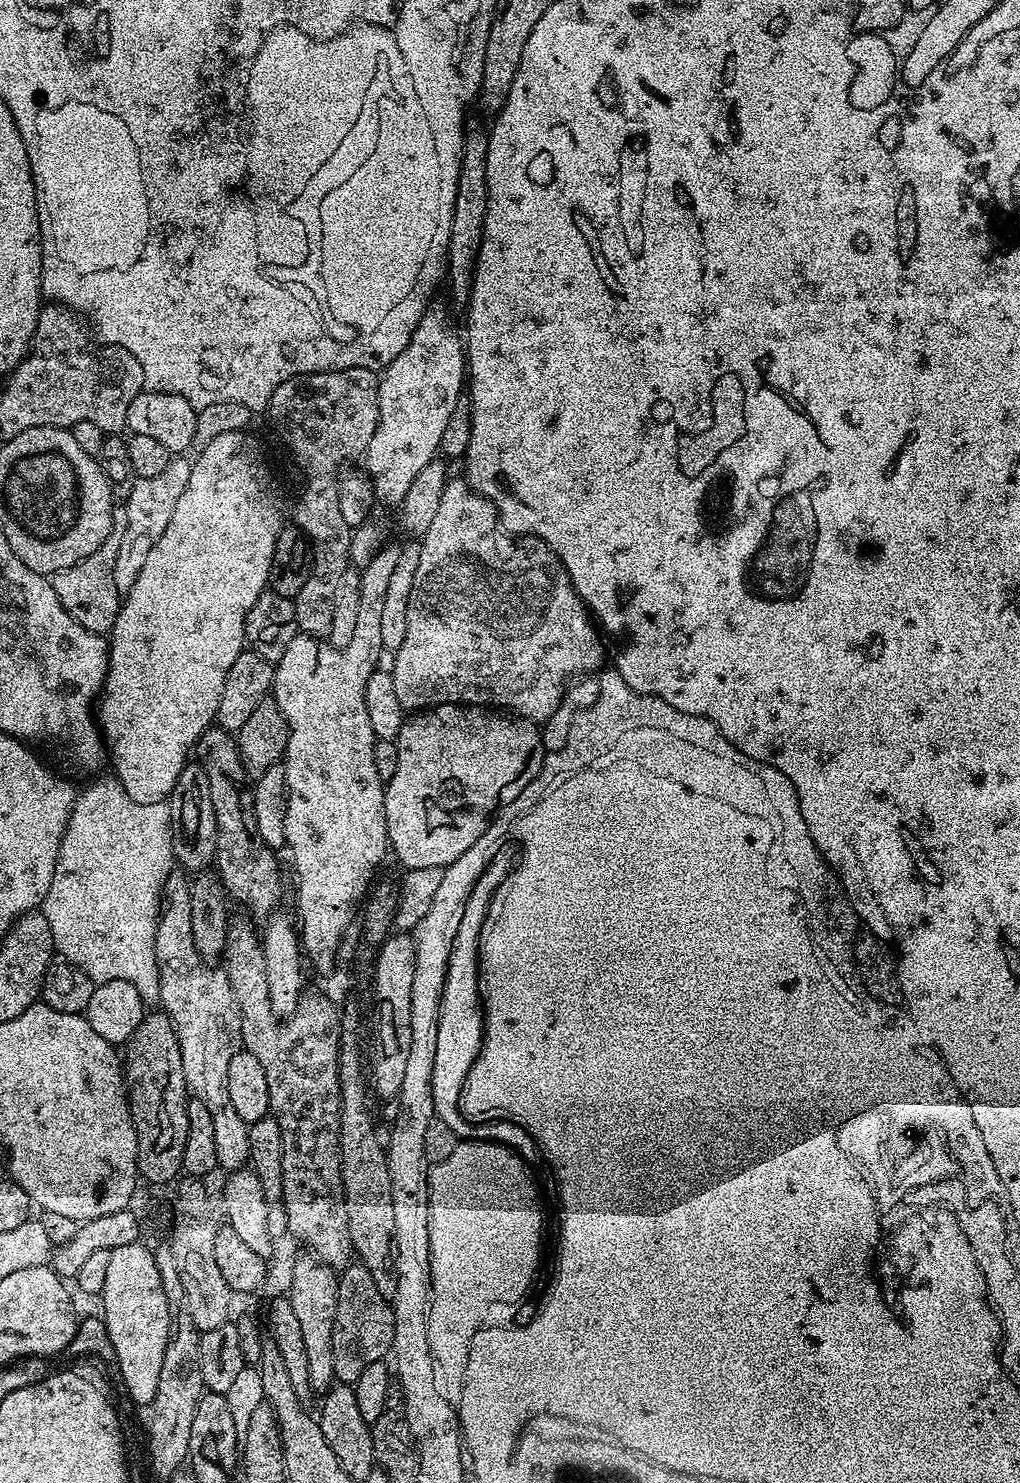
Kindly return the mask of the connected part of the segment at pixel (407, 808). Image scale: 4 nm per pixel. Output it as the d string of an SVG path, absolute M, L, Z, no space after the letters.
M461 703L438 704L427 710L420 710L409 715L404 721L402 730L397 734L395 742L398 746L398 770L394 770L394 778L386 781L384 805L386 806L386 826L388 827L390 852L393 857L396 855L404 863L405 869L416 867L445 869L458 858L462 858L462 854L466 854L466 850L470 850L470 846L474 846L474 842L478 842L478 838L482 838L482 834L486 833L492 820L503 810L503 807L514 802L518 794L522 793L522 790L526 790L530 786L530 782L534 782L534 778L544 766L546 755L541 729L533 721L525 720L523 716L509 714L504 710L489 710L484 706L469 706Z

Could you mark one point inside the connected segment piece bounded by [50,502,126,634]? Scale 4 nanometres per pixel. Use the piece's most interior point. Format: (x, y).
(86, 590)

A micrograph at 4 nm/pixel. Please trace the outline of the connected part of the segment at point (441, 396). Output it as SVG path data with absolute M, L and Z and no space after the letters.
M429 303L406 350L402 350L402 354L398 354L398 358L394 358L394 362L390 362L387 368L379 373L380 417L368 448L364 451L362 463L365 464L363 467L366 469L366 475L372 481L372 488L376 491L377 501L381 505L384 503L399 506L409 493L414 478L422 474L422 470L429 462L437 459L446 422L450 422L450 414L454 414L456 404L462 399L462 393L466 388L465 341L461 333L460 336L456 333L451 314L442 305L436 303Z

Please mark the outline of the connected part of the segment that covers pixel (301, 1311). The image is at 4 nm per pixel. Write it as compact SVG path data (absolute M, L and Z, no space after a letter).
M303 1254L292 1264L292 1281L288 1284L286 1299L290 1306L294 1306L294 1315L298 1317L298 1323L302 1329L302 1339L306 1346L306 1359L310 1362L310 1386L313 1393L323 1394L332 1387L336 1380L334 1374L334 1322L338 1310L338 1276L327 1264L321 1264L311 1254Z

